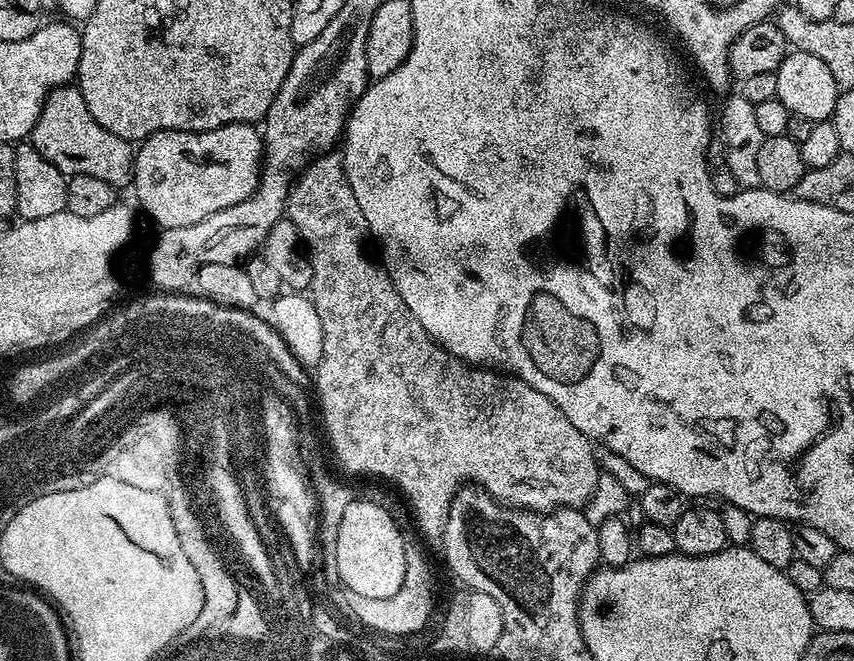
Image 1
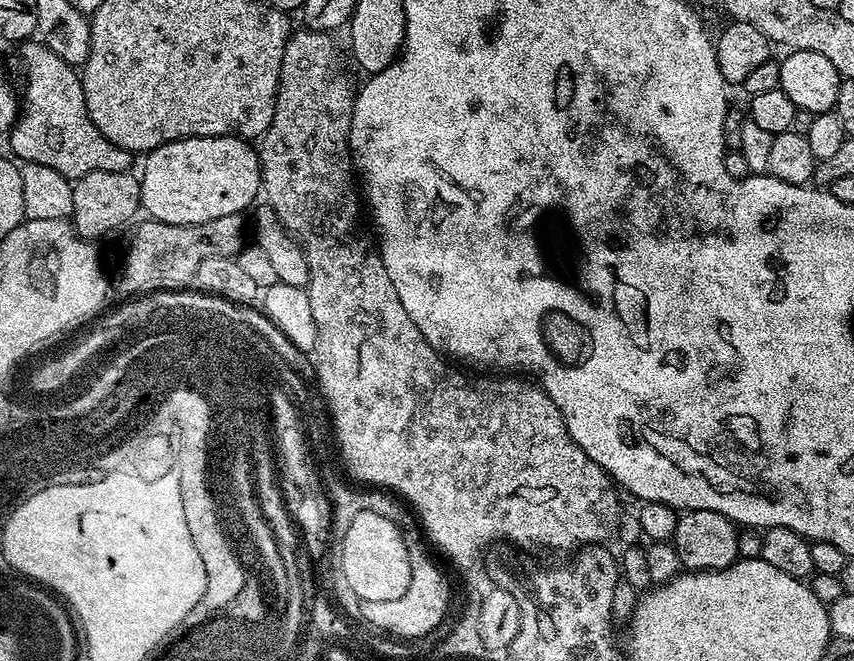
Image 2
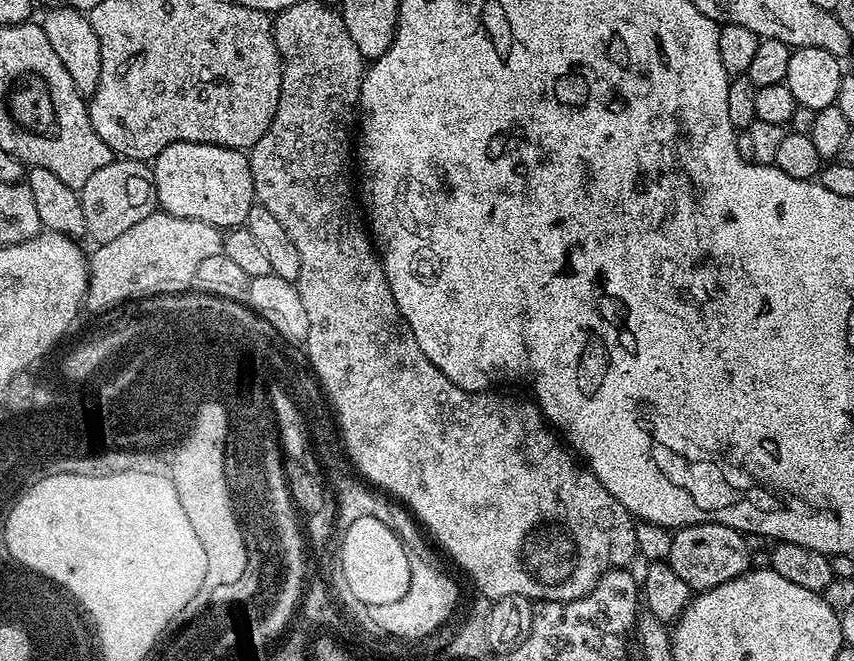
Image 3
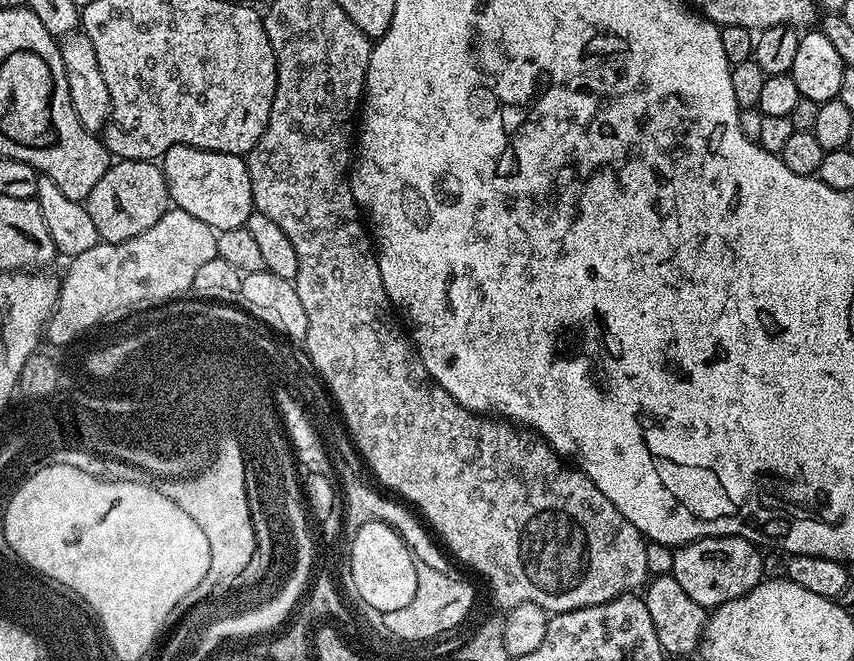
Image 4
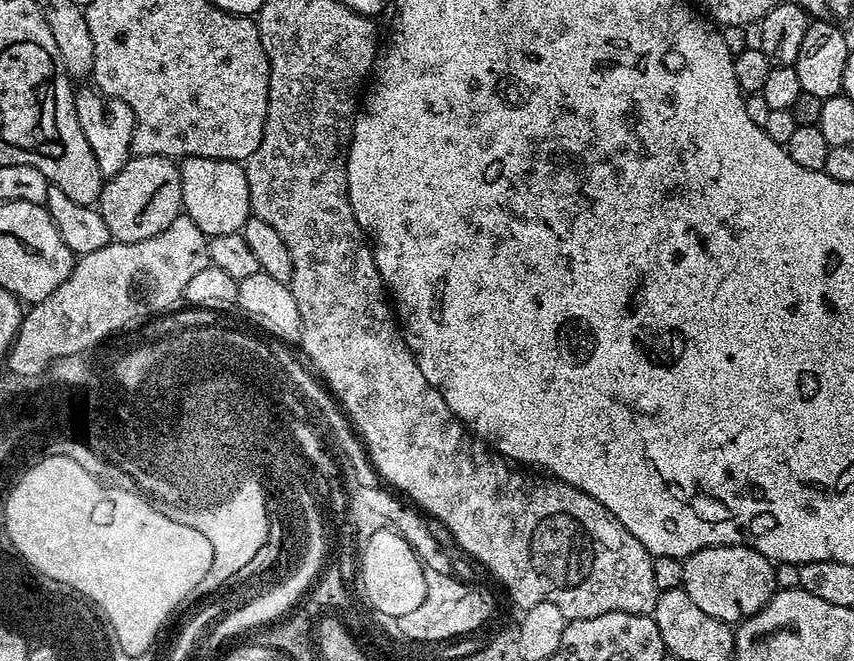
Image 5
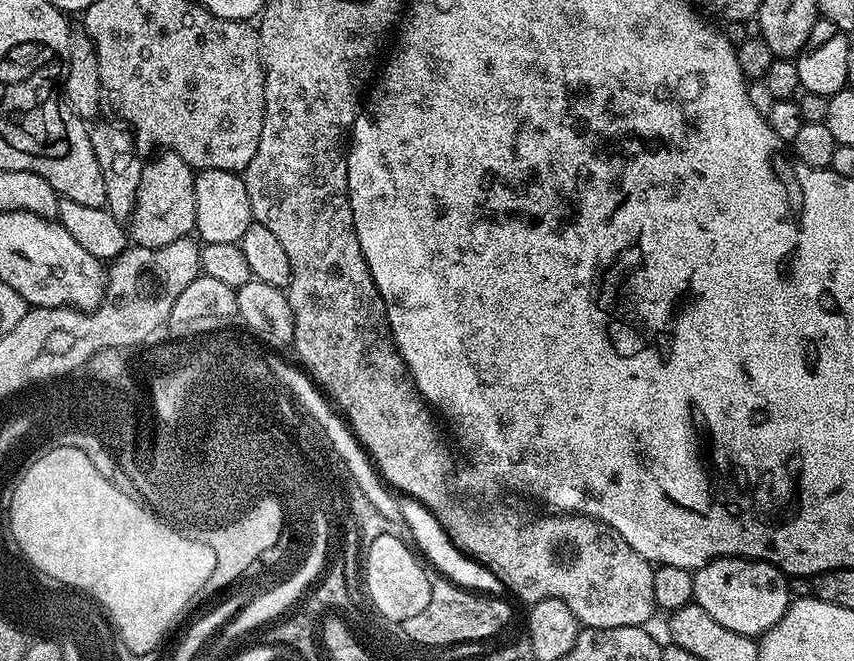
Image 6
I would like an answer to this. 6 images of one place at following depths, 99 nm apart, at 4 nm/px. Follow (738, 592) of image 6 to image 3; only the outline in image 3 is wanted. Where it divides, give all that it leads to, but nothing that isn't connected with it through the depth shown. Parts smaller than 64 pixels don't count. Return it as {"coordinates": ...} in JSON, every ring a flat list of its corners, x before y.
{"coordinates":[[718,522,691,524,672,532,670,554,666,562,674,574,678,574,678,578,692,588,693,593,708,592,714,586,722,586,722,582,730,582,749,571,750,547,747,542,745,533]]}

